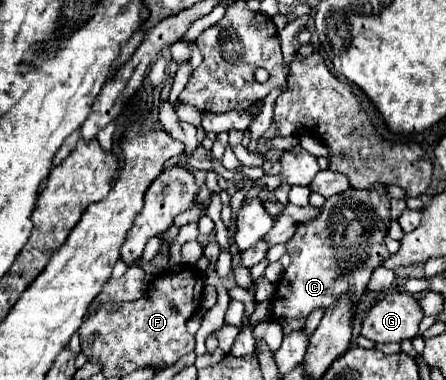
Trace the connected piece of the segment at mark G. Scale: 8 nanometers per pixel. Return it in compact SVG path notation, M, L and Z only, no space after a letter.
M393 292L369 310L361 334L373 342L413 340L419 332L421 320L423 310L419 300L405 292Z

